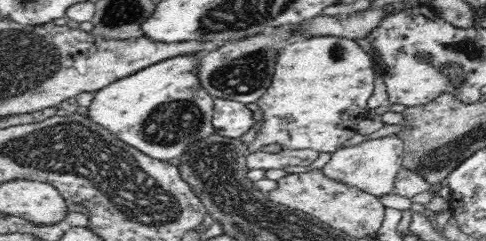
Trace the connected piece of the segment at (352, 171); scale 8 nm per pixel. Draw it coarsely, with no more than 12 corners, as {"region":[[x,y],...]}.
{"region":[[396,135],[331,153],[323,174],[375,196],[394,192]]}

